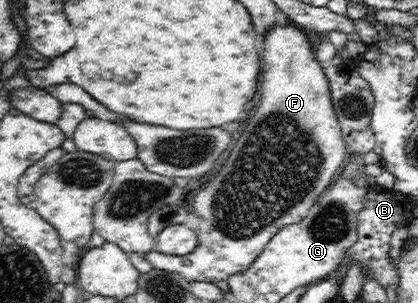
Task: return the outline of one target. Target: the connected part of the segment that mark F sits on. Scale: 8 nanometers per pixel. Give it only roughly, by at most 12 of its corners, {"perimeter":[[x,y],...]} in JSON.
{"perimeter":[[266,32],[259,106],[191,192],[197,248],[144,253],[209,283],[306,217],[347,160],[323,64]]}

